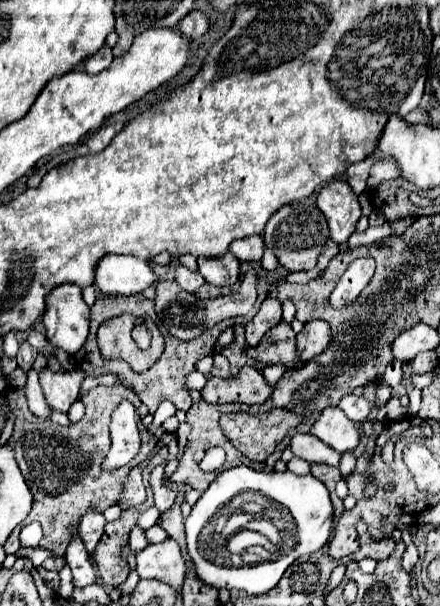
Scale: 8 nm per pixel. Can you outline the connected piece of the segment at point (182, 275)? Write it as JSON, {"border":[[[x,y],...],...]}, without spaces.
{"border":[[[177,265],[177,269],[175,269],[175,281],[179,283],[181,289],[185,289],[189,293],[195,293],[195,289],[199,289],[205,283],[203,277],[197,271],[189,271],[183,265]]]}

